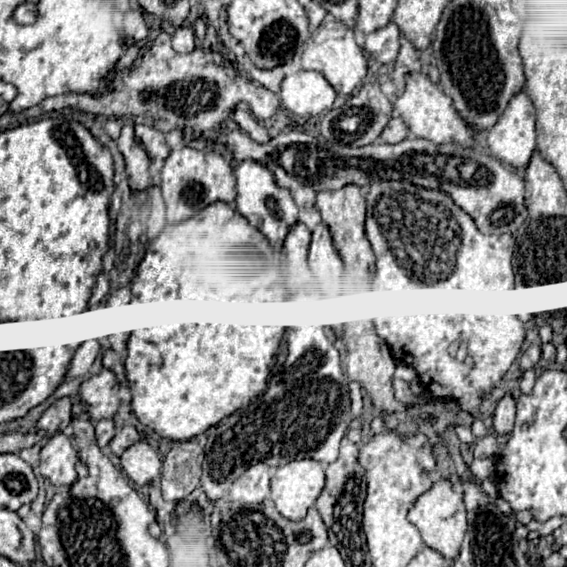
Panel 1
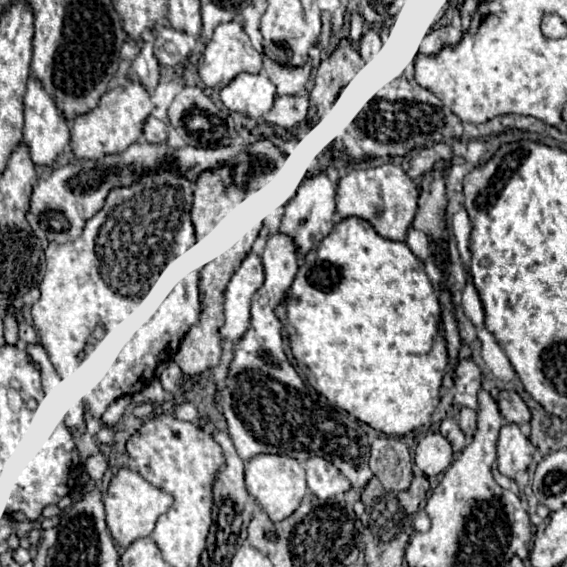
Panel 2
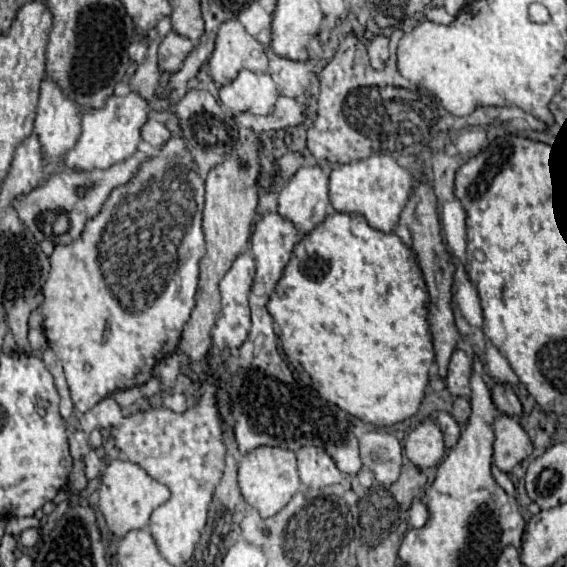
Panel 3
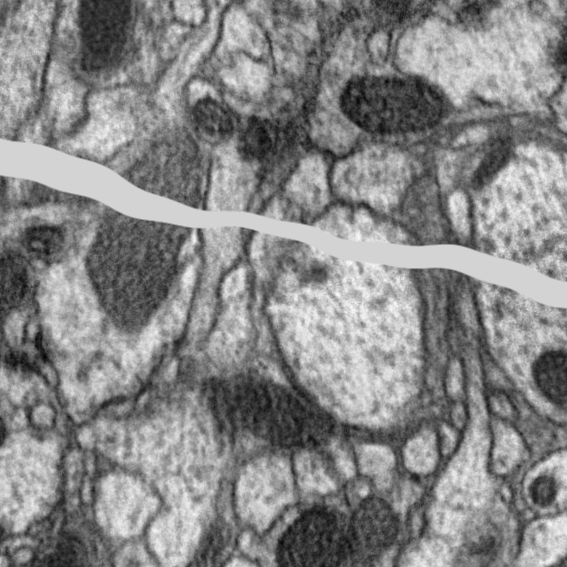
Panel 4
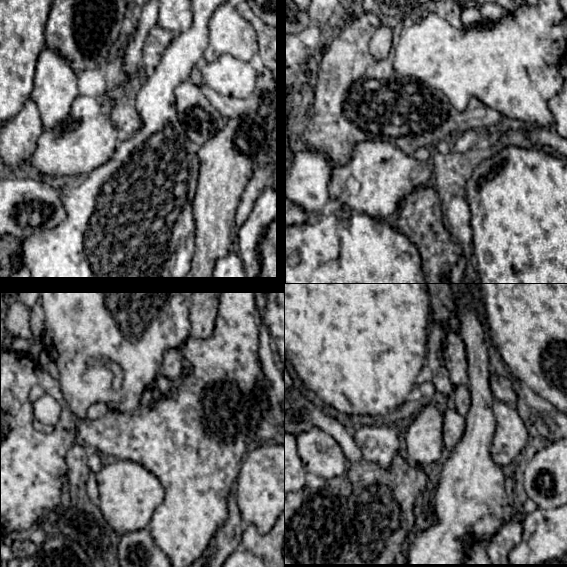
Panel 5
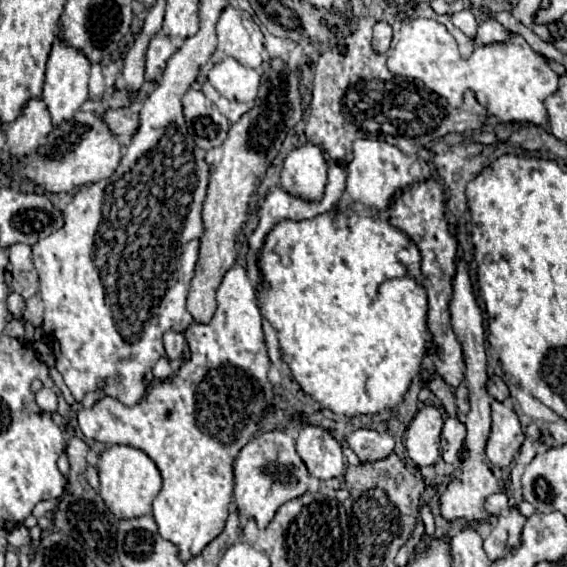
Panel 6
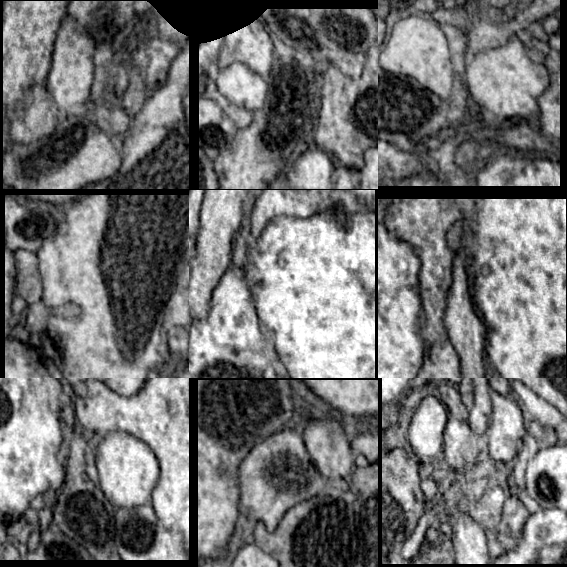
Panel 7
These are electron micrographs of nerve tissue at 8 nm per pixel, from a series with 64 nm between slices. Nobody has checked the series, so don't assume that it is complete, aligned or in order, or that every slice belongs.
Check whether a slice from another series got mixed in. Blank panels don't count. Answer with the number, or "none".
none

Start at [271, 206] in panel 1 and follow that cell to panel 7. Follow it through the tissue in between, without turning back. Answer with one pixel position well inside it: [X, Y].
[312, 174]

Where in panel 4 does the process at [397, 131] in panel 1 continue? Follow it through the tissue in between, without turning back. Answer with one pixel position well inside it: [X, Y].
[149, 117]

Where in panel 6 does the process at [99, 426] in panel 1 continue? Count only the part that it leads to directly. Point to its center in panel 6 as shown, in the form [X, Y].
[462, 393]

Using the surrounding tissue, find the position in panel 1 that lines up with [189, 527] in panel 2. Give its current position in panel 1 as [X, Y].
[384, 529]

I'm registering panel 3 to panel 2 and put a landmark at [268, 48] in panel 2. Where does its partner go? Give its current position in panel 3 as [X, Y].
[273, 52]

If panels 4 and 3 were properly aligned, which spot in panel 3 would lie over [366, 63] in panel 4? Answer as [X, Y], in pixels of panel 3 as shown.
[365, 67]

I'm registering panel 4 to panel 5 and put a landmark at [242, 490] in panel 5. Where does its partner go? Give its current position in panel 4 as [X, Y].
[238, 493]

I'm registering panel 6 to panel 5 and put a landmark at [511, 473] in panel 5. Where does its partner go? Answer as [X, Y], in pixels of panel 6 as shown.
[510, 477]

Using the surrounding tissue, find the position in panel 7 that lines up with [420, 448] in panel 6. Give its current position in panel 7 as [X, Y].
[423, 444]

